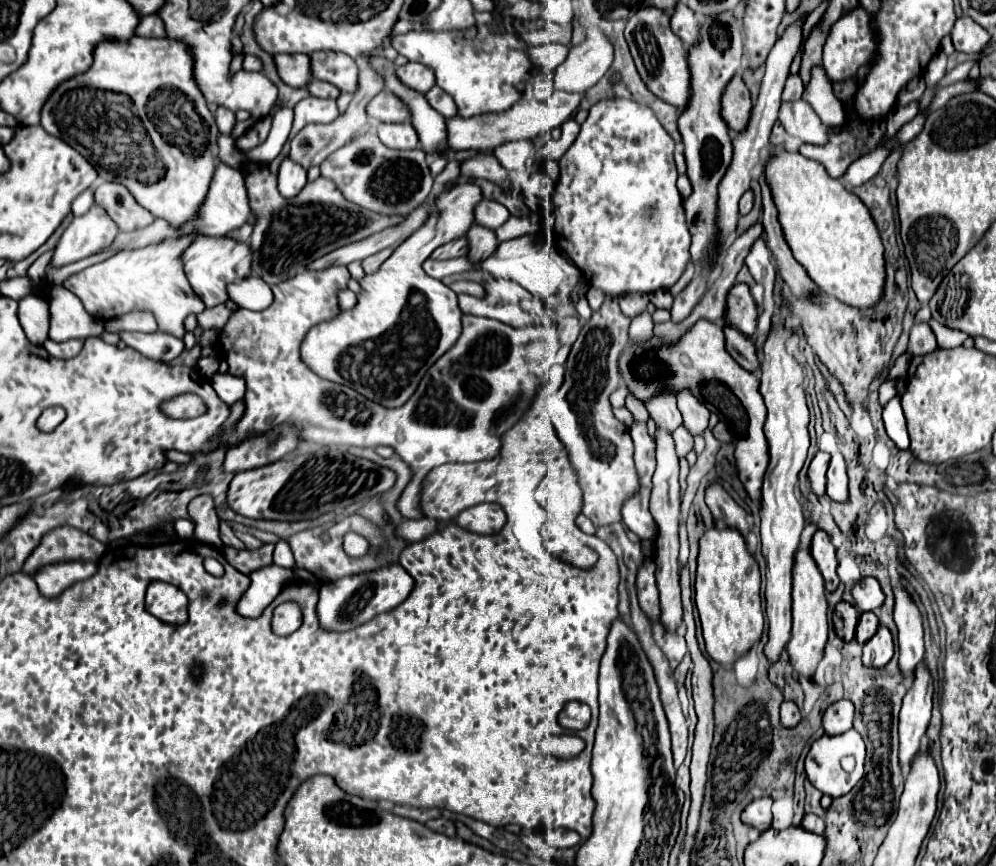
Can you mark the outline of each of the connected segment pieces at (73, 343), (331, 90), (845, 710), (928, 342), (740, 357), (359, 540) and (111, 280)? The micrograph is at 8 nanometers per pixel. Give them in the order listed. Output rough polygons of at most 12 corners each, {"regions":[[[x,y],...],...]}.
{"regions":[[[46,339],[44,347],[52,357],[70,359],[80,353],[82,341],[66,343]],[[308,81],[306,89],[316,97],[336,99],[340,95],[326,81]],[[848,699],[832,703],[822,715],[828,735],[852,729],[854,705]],[[914,323],[910,355],[926,355],[936,349],[936,337],[928,323]],[[724,327],[726,349],[746,371],[758,367],[754,341]],[[357,533],[344,535],[344,549],[350,557],[362,557],[369,541]],[[192,237],[120,251],[62,285],[94,317],[148,309],[184,337],[202,313],[180,253]]]}

